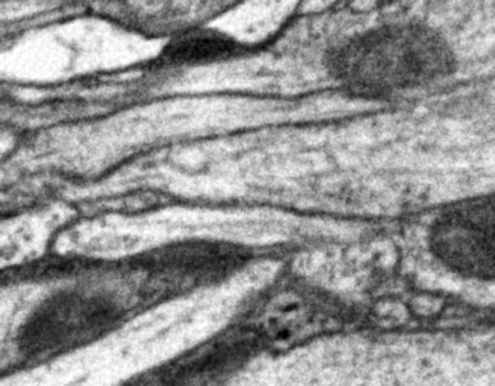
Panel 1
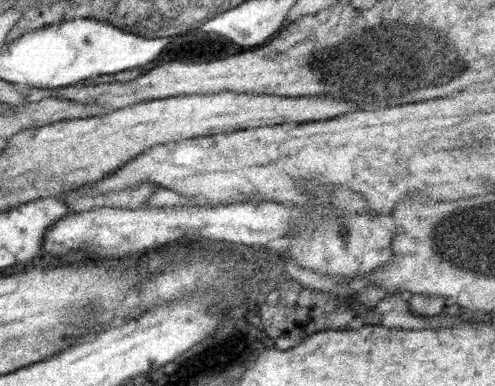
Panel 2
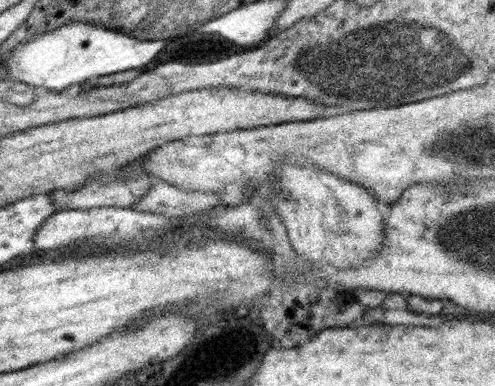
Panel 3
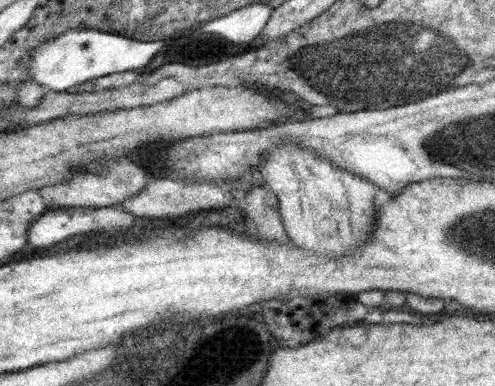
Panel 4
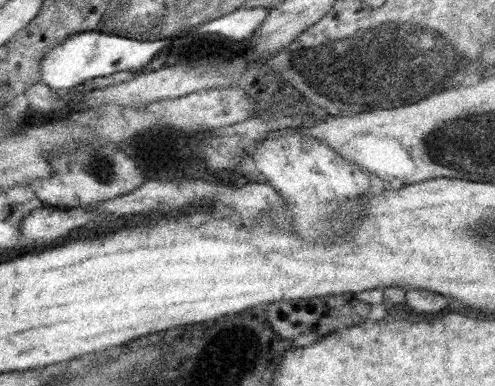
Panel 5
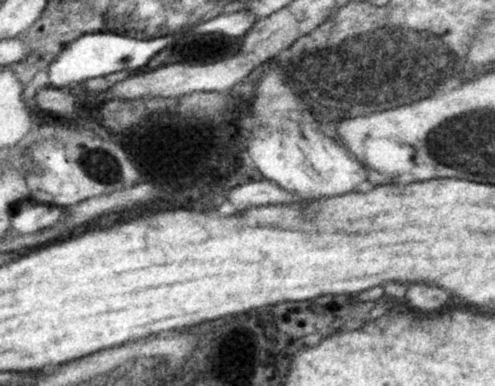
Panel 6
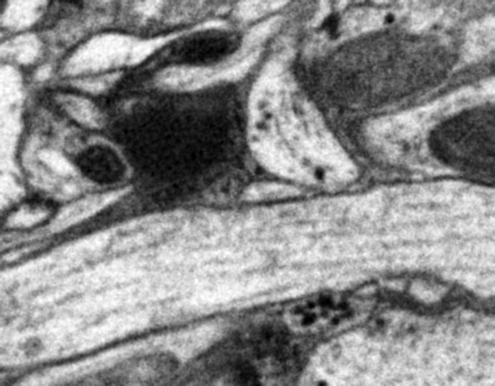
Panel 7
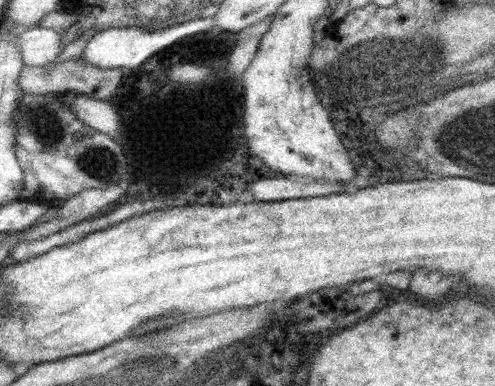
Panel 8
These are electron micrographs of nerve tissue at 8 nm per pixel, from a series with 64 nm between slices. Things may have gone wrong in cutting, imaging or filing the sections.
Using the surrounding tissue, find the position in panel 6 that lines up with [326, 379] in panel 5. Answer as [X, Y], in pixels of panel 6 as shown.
[326, 379]

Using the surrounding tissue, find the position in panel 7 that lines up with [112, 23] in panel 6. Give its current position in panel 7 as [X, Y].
[112, 23]

